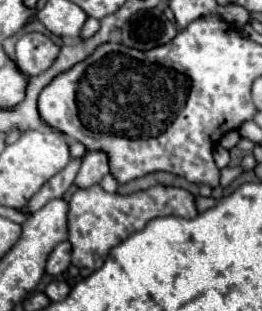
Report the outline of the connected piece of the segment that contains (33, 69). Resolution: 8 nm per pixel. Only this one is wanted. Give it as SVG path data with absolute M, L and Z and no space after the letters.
M30 32L16 42L16 66L28 76L38 76L54 64L58 52L60 46L54 44L52 38L40 32Z

